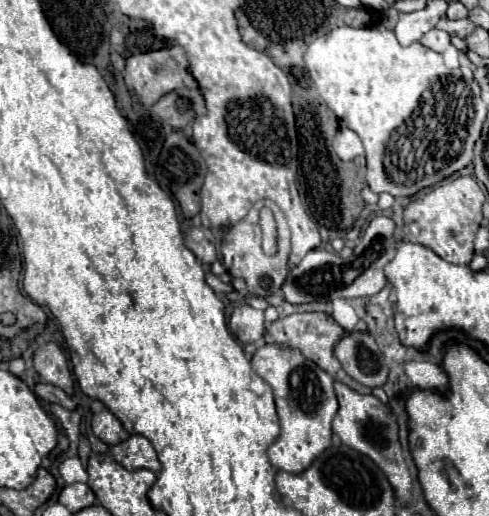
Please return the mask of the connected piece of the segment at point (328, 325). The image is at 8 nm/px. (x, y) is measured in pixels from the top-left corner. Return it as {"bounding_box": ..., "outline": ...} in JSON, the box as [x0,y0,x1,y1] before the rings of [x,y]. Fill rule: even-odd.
{"bounding_box":[264,313,370,393],"outline":[[[294,313],[294,315],[288,315],[288,317],[276,319],[276,321],[266,329],[264,339],[266,339],[266,343],[272,341],[272,343],[278,343],[278,345],[288,345],[288,347],[292,347],[292,349],[300,349],[306,359],[312,359],[320,369],[324,369],[326,373],[330,373],[334,379],[344,381],[350,389],[354,389],[354,391],[358,391],[358,393],[370,393],[368,387],[360,385],[358,381],[354,381],[352,377],[348,377],[348,375],[344,373],[344,369],[340,367],[338,359],[336,359],[334,353],[332,353],[334,343],[336,343],[342,335],[344,335],[344,329],[342,329],[330,315],[326,315],[326,313]]]}

